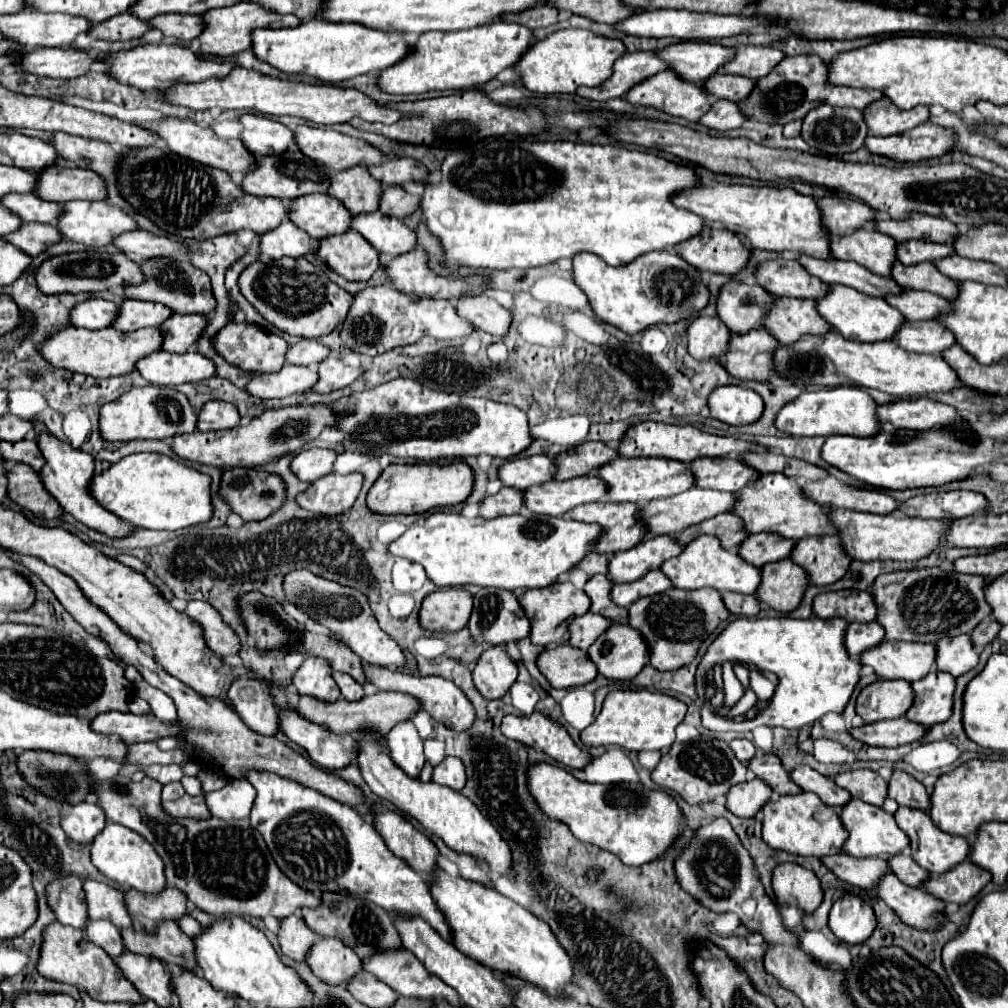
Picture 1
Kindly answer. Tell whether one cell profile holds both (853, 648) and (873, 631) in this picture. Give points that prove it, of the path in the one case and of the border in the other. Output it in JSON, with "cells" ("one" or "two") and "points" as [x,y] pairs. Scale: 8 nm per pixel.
{"cells":"one","points":[[869,640]]}

